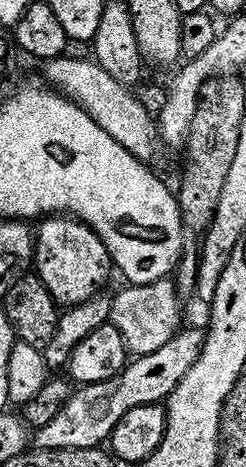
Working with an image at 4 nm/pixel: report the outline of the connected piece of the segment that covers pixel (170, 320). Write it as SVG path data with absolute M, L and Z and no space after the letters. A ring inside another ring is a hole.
M173 279L129 287L114 300L111 323L121 334L127 351L135 357L151 355L168 344L182 328L184 312ZM181 322L181 323L180 323Z

